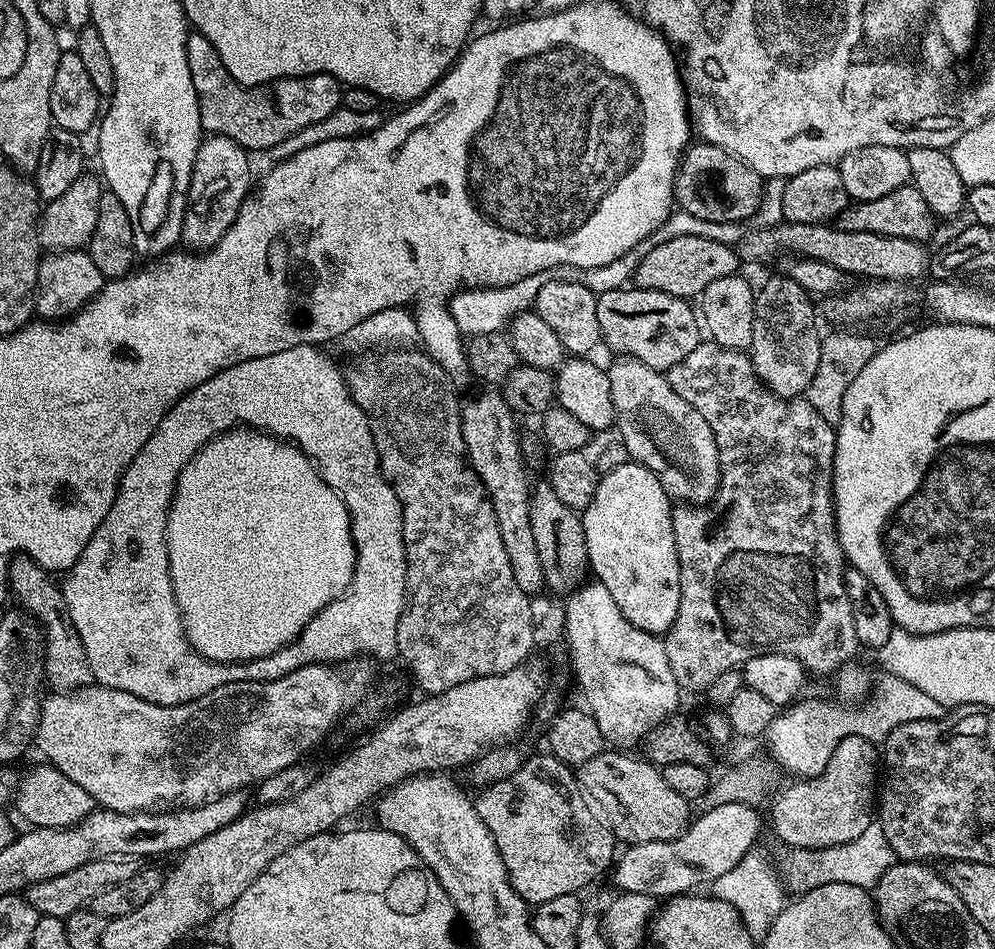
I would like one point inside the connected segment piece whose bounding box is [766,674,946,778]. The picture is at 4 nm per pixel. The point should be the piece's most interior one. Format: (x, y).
(802, 738)

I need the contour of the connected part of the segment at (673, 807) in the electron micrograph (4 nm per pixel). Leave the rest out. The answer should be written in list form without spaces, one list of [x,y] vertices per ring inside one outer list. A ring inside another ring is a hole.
[[[605,750],[590,758],[590,762],[579,765],[574,775],[585,796],[598,809],[599,815],[608,826],[609,832],[617,841],[624,840],[625,845],[642,842],[662,842],[680,835],[690,823],[688,816],[689,801],[682,798],[666,783],[663,771],[647,759],[636,756],[623,756],[620,750]]]

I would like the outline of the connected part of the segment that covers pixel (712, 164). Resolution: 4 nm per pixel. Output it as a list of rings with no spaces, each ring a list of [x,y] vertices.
[[[696,142],[685,148],[680,157],[674,200],[679,211],[688,212],[694,218],[719,224],[740,224],[755,217],[760,209],[765,181],[765,177],[750,170],[750,166],[734,154],[713,144]]]

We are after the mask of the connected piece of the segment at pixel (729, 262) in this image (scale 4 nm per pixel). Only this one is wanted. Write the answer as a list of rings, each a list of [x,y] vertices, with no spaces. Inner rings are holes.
[[[679,236],[662,244],[655,243],[649,252],[645,251],[636,267],[634,280],[639,287],[658,290],[662,294],[696,298],[710,282],[714,282],[714,278],[737,275],[736,262],[737,253],[729,245],[701,236]]]

